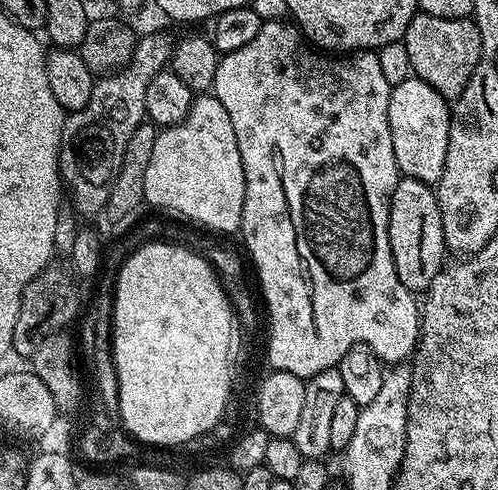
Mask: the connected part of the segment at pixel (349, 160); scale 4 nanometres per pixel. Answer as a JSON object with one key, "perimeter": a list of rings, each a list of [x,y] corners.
{"perimeter":[[[285,20],[264,21],[260,32],[244,47],[219,56],[216,79],[212,95],[224,103],[224,111],[232,119],[232,131],[236,131],[236,143],[240,147],[240,159],[244,163],[244,187],[247,189],[246,238],[261,266],[262,280],[265,281],[266,296],[273,309],[274,339],[269,344],[269,358],[274,360],[274,370],[288,371],[309,379],[337,366],[339,359],[353,345],[367,345],[374,349],[383,363],[402,363],[418,347],[420,336],[420,305],[415,294],[411,293],[396,275],[392,263],[392,251],[388,243],[388,215],[392,191],[400,179],[398,164],[392,151],[392,131],[388,123],[388,99],[392,86],[380,72],[380,59],[377,52],[358,51],[353,55],[327,55],[315,51],[304,40],[299,28]]]}

